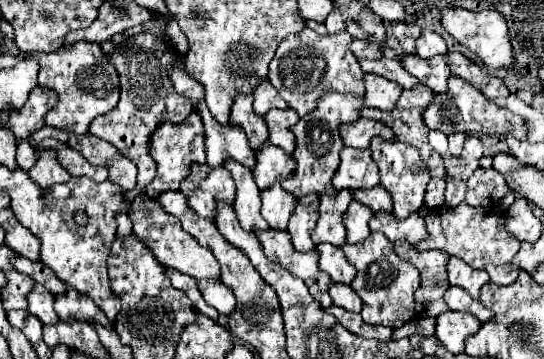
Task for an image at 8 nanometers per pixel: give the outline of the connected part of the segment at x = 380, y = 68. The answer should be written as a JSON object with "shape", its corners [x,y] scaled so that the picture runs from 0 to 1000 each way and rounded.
{"shape":[[[702,153],[699,164],[658,164],[658,175],[662,175],[662,192],[665,192],[669,203],[702,209],[702,214],[710,214],[710,220],[717,220],[717,226],[728,226],[728,231],[739,237],[743,248],[754,248],[754,242],[761,242],[761,237],[768,231],[768,220],[757,214],[757,209],[739,187],[735,164],[728,164],[728,159],[717,164],[717,159],[710,159],[710,153]]]}

